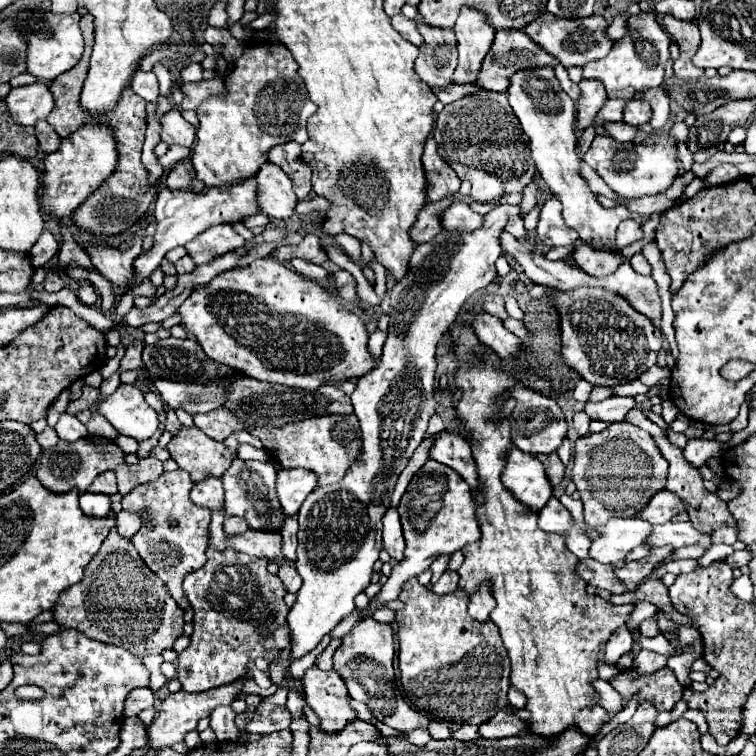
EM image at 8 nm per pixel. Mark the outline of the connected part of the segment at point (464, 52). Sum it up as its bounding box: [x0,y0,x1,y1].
[452,7,494,83]

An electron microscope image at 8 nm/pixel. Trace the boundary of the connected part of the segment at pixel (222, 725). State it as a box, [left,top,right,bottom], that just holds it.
[210,705,240,741]

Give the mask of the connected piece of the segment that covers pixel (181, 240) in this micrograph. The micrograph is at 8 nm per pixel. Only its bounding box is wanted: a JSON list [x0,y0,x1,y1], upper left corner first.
[118,179,258,297]

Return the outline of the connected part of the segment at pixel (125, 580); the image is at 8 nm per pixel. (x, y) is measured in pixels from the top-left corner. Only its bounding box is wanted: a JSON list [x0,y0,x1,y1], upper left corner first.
[52,527,184,657]

